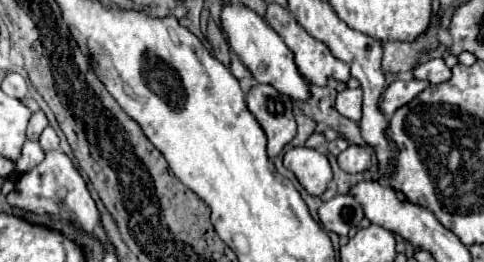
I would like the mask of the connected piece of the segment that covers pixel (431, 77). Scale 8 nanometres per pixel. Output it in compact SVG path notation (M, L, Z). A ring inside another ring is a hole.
M429 59L425 63L419 63L413 71L415 79L427 79L429 83L437 85L451 77L451 69L445 65L443 59Z

